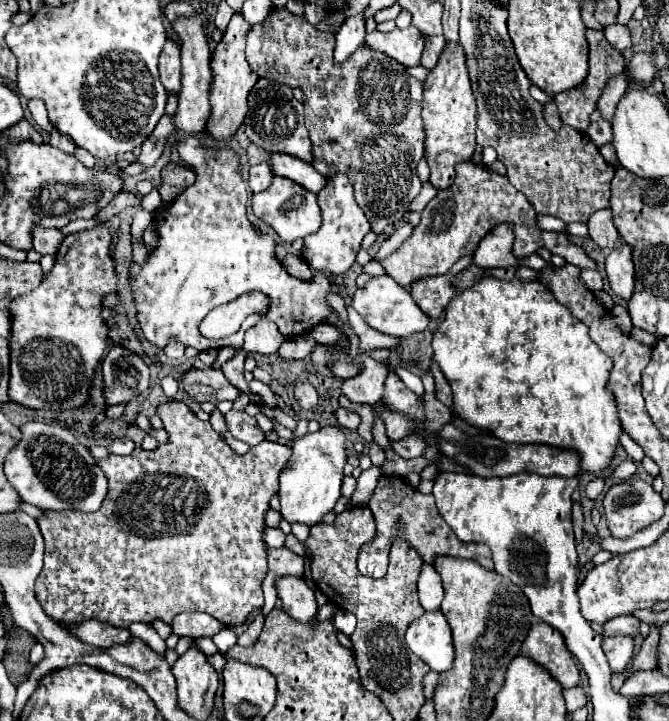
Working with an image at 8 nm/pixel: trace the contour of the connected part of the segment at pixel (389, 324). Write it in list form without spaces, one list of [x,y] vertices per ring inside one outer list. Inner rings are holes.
[[[390,276],[372,278],[364,288],[358,288],[352,298],[352,308],[366,320],[368,326],[372,326],[374,330],[378,330],[382,334],[396,336],[400,340],[412,336],[416,332],[424,332],[430,322],[430,318],[424,316],[424,312],[416,306],[410,292],[404,286],[396,284]]]

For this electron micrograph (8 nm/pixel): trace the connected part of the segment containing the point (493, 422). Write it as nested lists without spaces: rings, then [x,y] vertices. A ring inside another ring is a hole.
[[[484,276],[450,300],[446,320],[436,330],[432,348],[434,360],[452,386],[454,412],[462,420],[490,430],[502,442],[574,448],[580,452],[582,472],[596,474],[608,466],[620,434],[616,400],[608,388],[612,358],[592,342],[588,326],[574,320],[572,312],[544,284]]]

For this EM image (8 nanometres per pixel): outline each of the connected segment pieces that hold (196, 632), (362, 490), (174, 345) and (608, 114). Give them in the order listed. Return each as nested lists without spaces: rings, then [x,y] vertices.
[[[182,612],[172,620],[172,632],[176,636],[190,636],[190,638],[202,638],[202,636],[214,636],[224,628],[216,618],[202,614],[202,612]]]
[[[370,466],[368,470],[364,470],[358,478],[358,486],[356,486],[356,492],[352,496],[352,504],[354,506],[366,506],[378,480],[382,476],[382,468],[380,466]]]
[[[170,340],[162,350],[164,350],[164,354],[168,356],[168,358],[182,358],[184,356],[184,344],[182,342],[178,342],[178,340]]]
[[[622,74],[616,76],[616,78],[612,78],[612,80],[608,82],[608,86],[604,88],[604,92],[602,92],[600,100],[598,100],[598,108],[600,108],[604,120],[612,122],[616,104],[618,104],[618,100],[624,96],[626,90],[628,90],[628,82],[626,82],[626,78],[624,78]]]

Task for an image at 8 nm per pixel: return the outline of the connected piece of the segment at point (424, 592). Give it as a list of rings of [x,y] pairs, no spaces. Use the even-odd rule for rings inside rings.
[[[424,564],[422,574],[418,580],[418,596],[426,610],[438,610],[444,600],[444,590],[440,586],[440,576],[436,574],[434,566]]]

